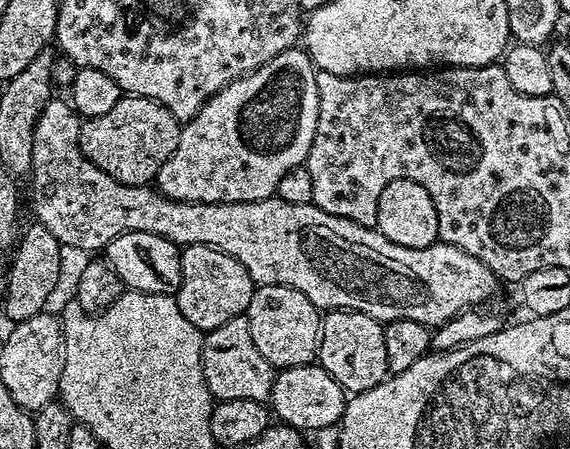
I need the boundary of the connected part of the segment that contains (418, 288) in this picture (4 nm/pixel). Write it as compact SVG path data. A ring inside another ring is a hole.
M52 98L48 102L35 126L35 137L33 138L32 148L32 168L29 173L31 188L35 191L34 219L38 221L38 223L44 224L59 240L60 245L67 247L68 244L71 248L99 248L99 250L103 250L106 249L109 241L113 238L117 238L121 234L125 234L126 232L152 232L158 236L164 236L167 240L172 240L172 238L177 238L177 234L173 234L173 230L177 232L177 226L183 226L183 222L177 222L177 220L173 222L173 216L171 216L171 212L179 208L179 210L185 210L185 214L187 214L187 220L185 220L185 236L189 236L191 230L193 230L193 232L197 232L197 238L199 238L199 236L203 236L203 238L209 236L209 238L217 240L217 234L227 234L227 232L229 232L229 238L231 238L231 230L233 230L235 240L237 240L237 244L235 244L237 248L235 248L235 250L231 248L231 256L237 258L237 262L241 262L241 266L245 266L245 270L251 275L251 278L255 281L256 285L280 284L281 286L289 286L293 290L305 294L305 298L309 298L309 302L313 302L321 310L360 312L361 314L365 314L369 318L373 318L380 322L412 320L413 322L421 322L428 326L438 326L446 323L447 320L454 319L455 316L460 316L460 314L467 309L486 305L489 301L487 299L494 294L495 287L500 287L501 281L499 277L495 275L493 269L489 266L485 266L485 262L473 258L473 254L469 254L457 246L444 244L442 242L436 242L429 246L425 246L424 248L397 246L397 242L389 242L389 238L385 238L380 234L378 227L366 228L357 222L353 222L349 218L341 218L340 216L334 216L333 214L325 214L325 210L321 210L313 202L302 204L301 206L293 206L293 202L285 202L278 198L272 198L270 200L241 202L240 204L237 204L237 210L235 210L235 204L197 204L193 200L170 200L169 197L164 196L162 192L156 190L154 187L140 186L138 184L122 184L121 182L117 182L117 178L109 178L109 174L105 174L105 170L93 166L93 162L89 162L89 158L85 158L85 154L79 149L80 127L81 120L75 109L71 107L66 99L58 100L58 98ZM195 210L209 212L209 220L207 220L207 216L199 216L199 218L197 218L197 216L191 216Z

